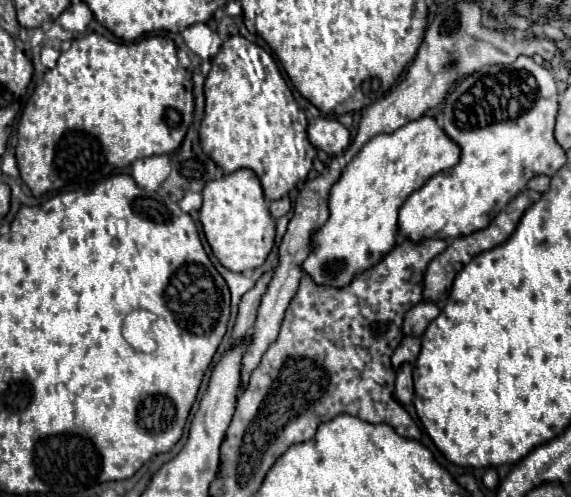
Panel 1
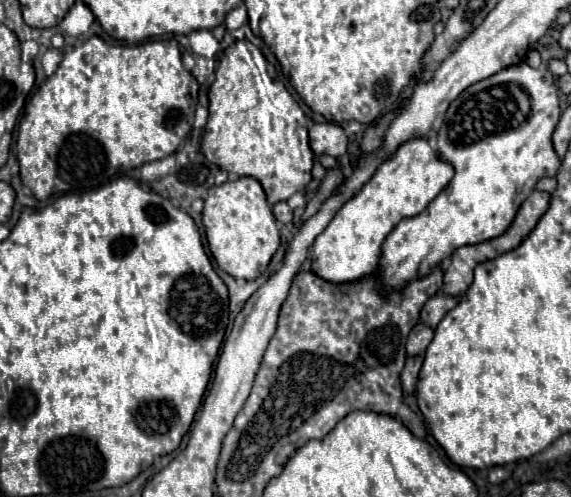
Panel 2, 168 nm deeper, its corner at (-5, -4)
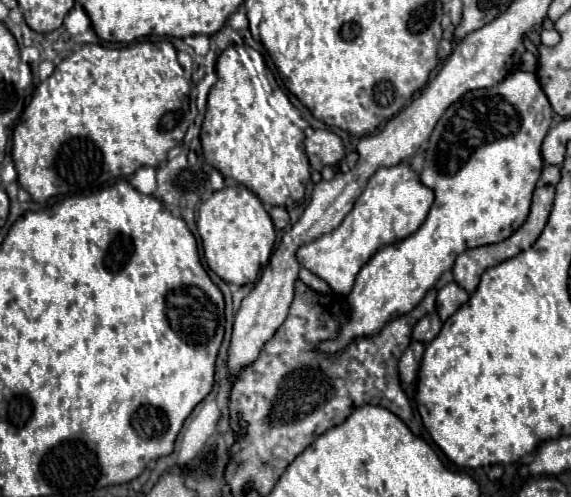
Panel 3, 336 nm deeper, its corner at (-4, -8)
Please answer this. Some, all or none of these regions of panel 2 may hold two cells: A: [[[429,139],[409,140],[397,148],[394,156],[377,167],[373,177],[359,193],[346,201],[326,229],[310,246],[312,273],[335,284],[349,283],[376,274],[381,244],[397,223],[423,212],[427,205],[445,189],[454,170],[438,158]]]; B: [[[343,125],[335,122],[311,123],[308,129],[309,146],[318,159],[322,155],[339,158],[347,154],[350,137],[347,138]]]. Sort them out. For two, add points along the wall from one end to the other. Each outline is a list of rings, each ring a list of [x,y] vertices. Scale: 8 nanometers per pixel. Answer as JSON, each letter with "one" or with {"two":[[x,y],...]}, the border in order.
{"A":"one","B":"one"}

